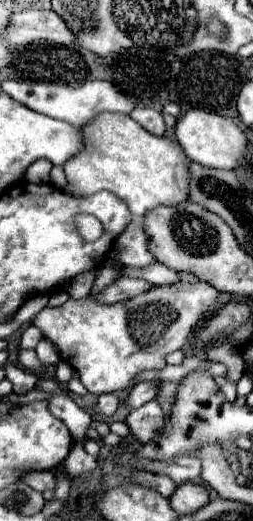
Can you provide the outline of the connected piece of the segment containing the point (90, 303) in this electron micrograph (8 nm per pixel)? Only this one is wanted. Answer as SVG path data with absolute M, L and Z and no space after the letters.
M179 273L179 277L173 285L155 285L147 293L113 305L99 305L93 297L69 299L61 307L45 307L35 315L33 325L59 349L61 359L79 373L89 393L131 389L139 373L165 367L165 355L187 343L193 327L217 301L217 289L209 283L193 273Z

